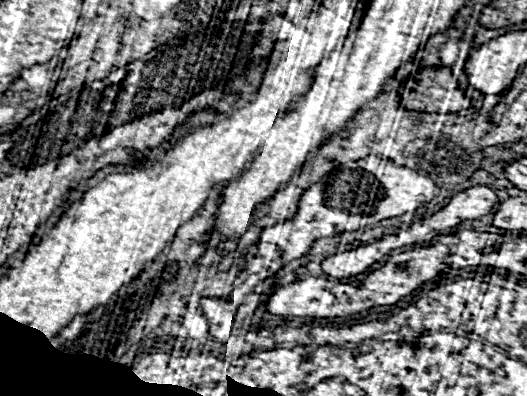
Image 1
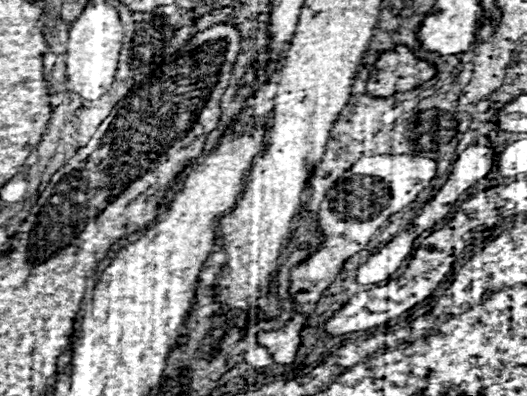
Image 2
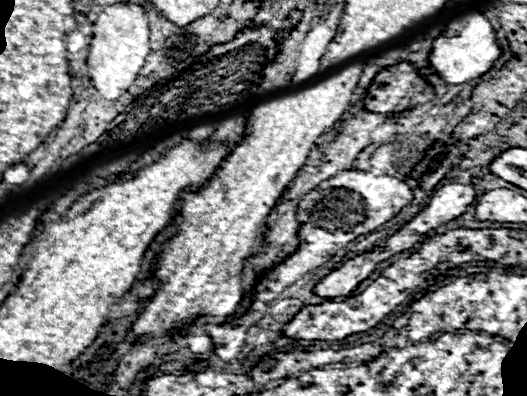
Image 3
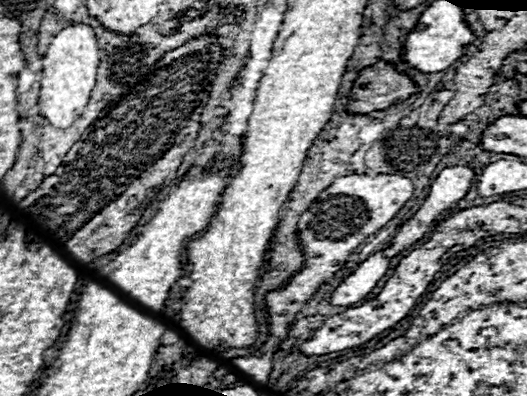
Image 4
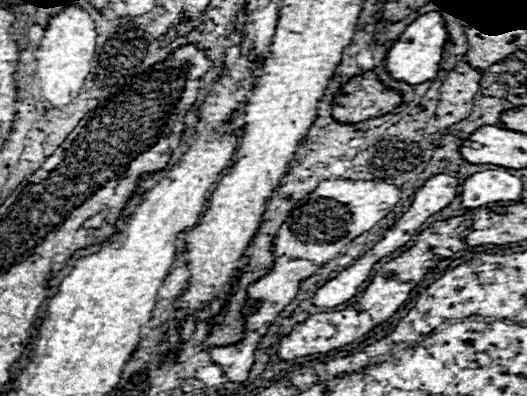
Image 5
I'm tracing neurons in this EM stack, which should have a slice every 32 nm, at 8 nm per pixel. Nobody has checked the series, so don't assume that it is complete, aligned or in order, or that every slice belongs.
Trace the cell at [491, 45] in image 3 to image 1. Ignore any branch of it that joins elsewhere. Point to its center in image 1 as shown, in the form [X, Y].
[492, 68]

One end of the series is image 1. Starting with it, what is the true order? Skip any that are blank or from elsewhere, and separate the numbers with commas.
1, 5, 2, 4, 3

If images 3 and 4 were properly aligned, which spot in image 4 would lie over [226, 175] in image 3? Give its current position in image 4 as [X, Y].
[224, 211]

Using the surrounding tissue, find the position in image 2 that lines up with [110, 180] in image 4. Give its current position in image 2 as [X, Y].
[140, 155]

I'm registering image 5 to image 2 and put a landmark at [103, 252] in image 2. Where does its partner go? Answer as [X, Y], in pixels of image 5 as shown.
[64, 261]

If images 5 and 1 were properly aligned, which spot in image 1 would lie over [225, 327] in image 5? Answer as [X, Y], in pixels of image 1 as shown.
[227, 286]

